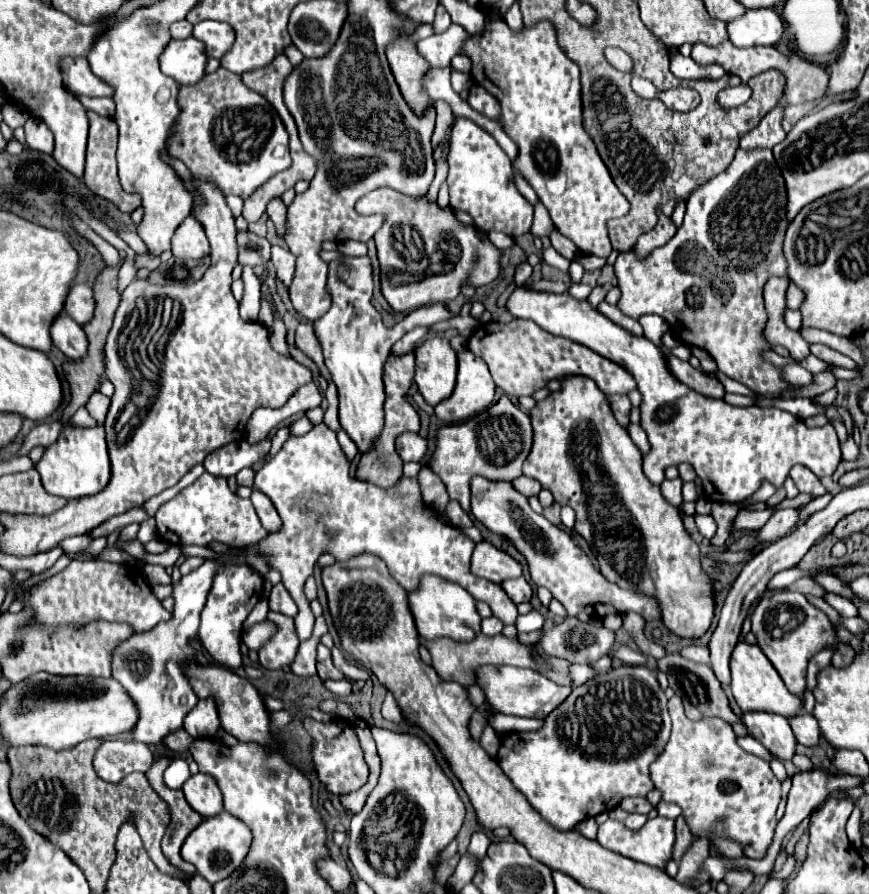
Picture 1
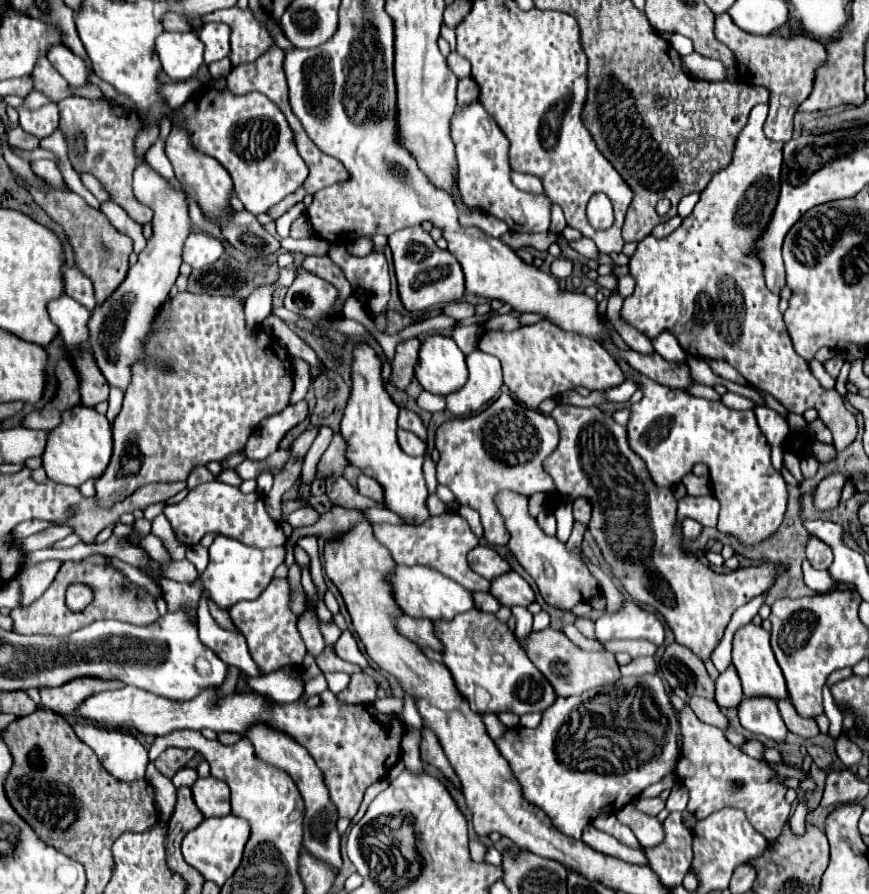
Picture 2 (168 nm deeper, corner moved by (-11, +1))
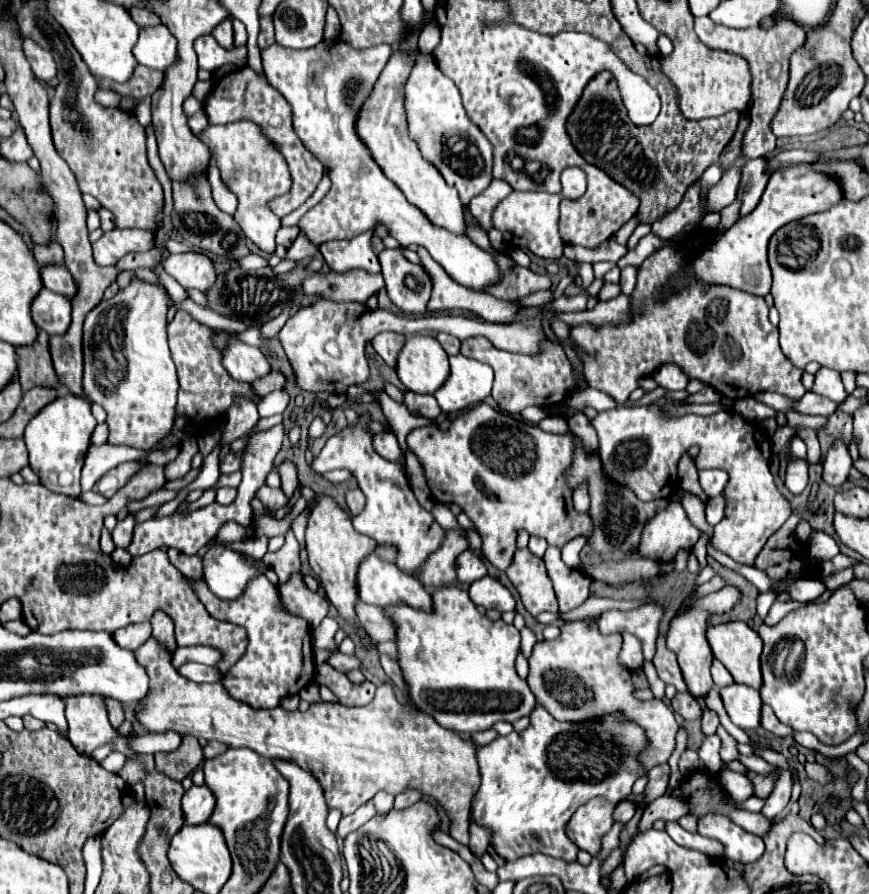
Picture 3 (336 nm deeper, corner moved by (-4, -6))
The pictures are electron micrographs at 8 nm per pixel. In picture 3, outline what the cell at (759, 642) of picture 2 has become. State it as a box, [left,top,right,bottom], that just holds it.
[706,620,762,688]

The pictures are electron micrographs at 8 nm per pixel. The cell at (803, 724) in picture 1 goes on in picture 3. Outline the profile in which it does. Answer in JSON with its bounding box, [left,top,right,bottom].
[760,704,792,736]

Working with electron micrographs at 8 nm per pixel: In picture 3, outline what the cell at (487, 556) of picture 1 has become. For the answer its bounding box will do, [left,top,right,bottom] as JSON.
[456,550,486,584]

